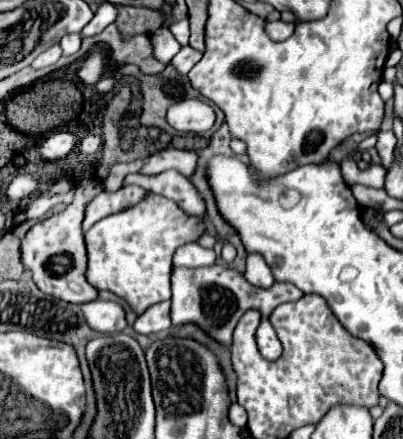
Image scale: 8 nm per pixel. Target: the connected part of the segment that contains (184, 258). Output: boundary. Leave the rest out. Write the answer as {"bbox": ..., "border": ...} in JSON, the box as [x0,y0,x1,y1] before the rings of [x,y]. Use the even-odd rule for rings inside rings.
{"bbox":[173,242,215,268],"border":[[[197,242],[181,246],[173,256],[173,266],[195,268],[195,266],[211,266],[215,262],[215,252],[201,248]]]}

